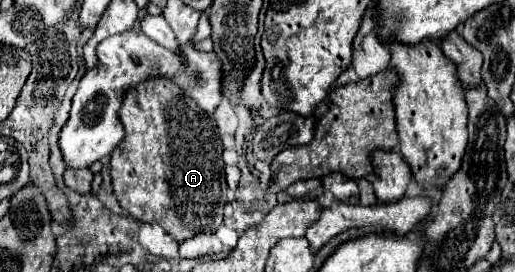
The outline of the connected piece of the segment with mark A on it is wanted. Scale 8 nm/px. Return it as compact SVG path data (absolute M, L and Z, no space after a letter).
M149 79L145 83L139 83L135 89L131 89L125 95L123 105L119 109L119 119L121 119L123 127L125 127L127 135L125 135L123 143L111 153L111 179L113 179L113 193L115 193L117 201L119 201L119 205L123 207L123 211L129 211L131 217L135 217L141 223L159 223L177 243L181 243L181 241L189 239L191 235L199 233L197 229L211 229L211 233L215 233L217 227L223 223L223 209L227 205L227 183L225 183L225 171L223 171L223 159L221 159L223 145L221 145L219 135L217 135L213 117L203 113L189 97L183 97L183 91L179 87L175 87L171 81L167 81L167 79Z

